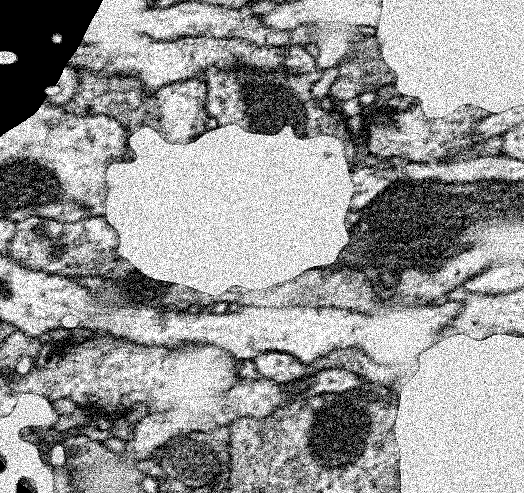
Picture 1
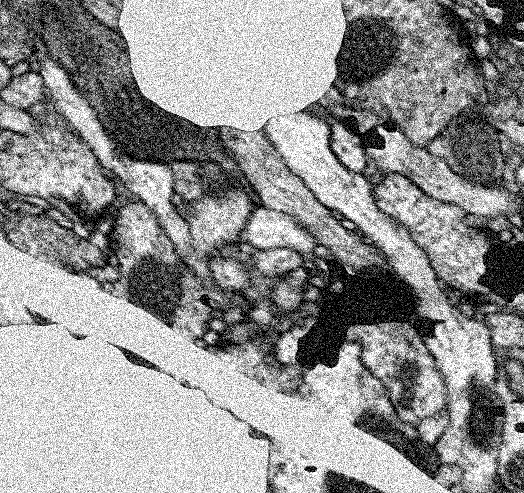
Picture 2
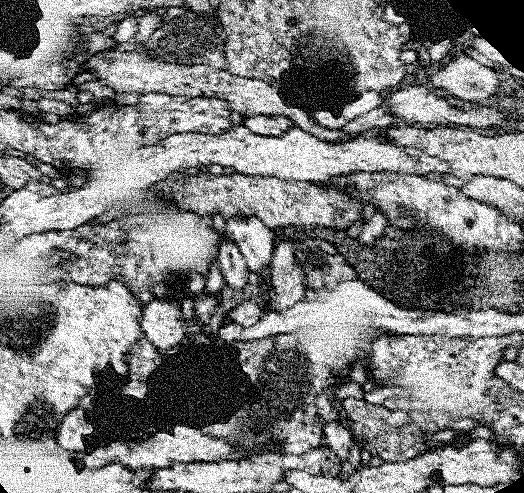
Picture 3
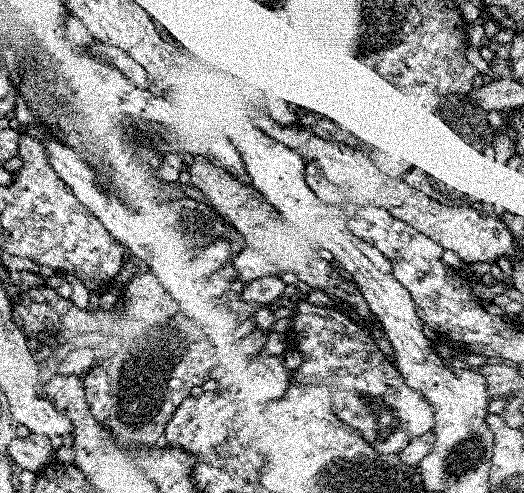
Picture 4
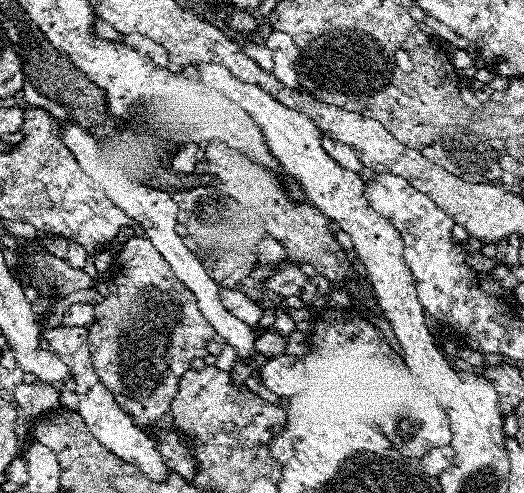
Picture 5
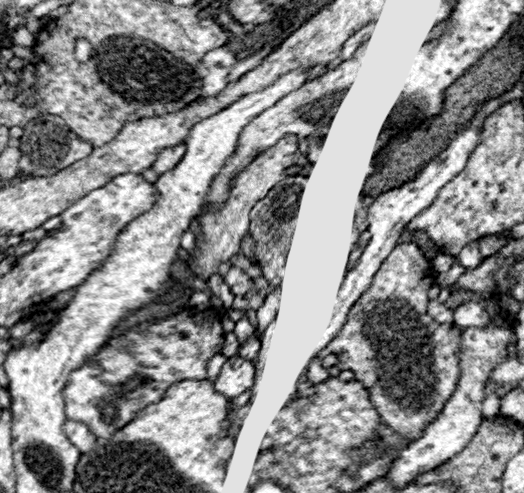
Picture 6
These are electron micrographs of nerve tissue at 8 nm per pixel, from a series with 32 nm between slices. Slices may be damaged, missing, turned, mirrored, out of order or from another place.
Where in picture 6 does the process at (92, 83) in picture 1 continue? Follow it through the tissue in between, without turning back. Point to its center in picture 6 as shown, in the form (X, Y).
(309, 445)

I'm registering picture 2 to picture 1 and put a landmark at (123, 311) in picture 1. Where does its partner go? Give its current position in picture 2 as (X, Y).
(413, 281)

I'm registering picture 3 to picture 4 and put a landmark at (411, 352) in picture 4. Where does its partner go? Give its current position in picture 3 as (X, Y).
(96, 201)

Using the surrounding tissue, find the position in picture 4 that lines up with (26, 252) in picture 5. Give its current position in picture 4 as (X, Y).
(31, 292)

